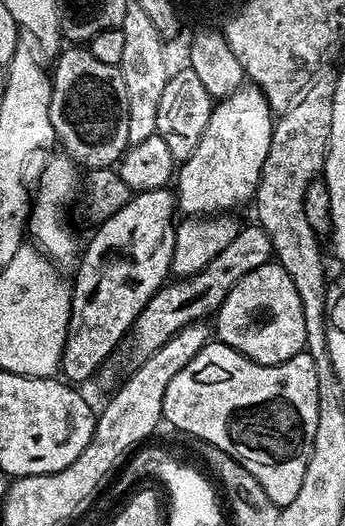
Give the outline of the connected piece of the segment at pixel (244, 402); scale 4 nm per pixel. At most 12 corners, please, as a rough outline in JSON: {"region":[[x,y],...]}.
{"region":[[211,340],[161,416],[295,500],[319,425],[315,360]]}

